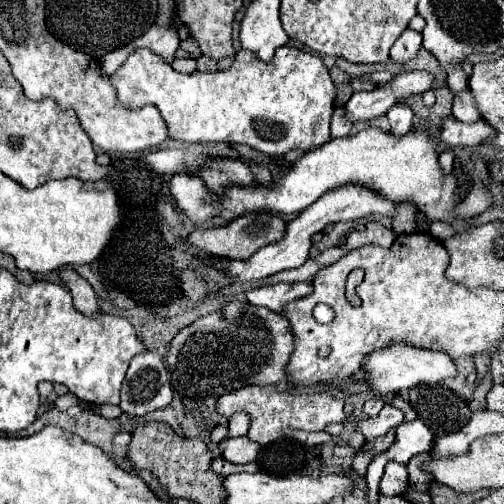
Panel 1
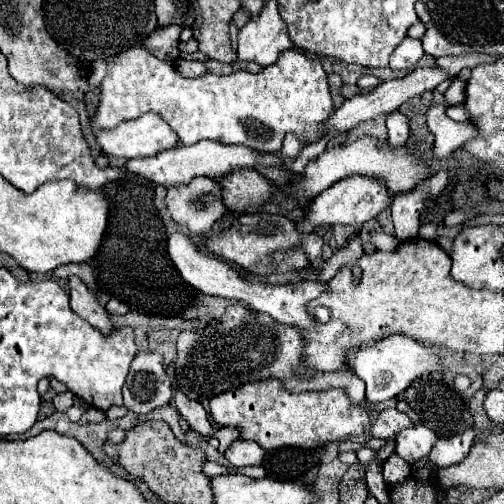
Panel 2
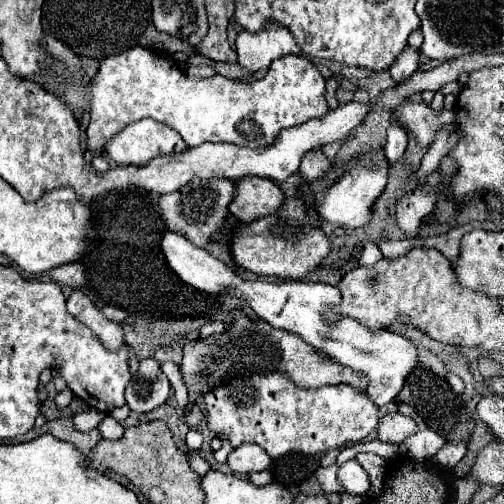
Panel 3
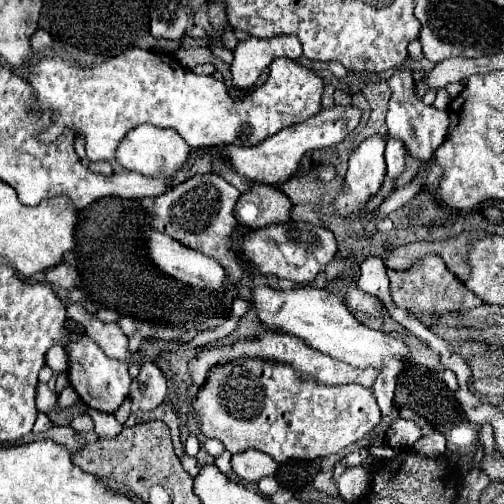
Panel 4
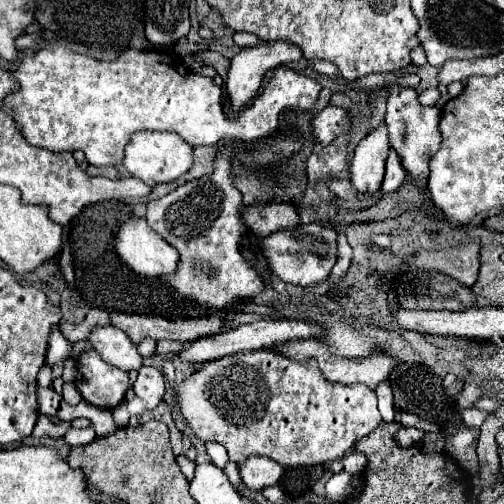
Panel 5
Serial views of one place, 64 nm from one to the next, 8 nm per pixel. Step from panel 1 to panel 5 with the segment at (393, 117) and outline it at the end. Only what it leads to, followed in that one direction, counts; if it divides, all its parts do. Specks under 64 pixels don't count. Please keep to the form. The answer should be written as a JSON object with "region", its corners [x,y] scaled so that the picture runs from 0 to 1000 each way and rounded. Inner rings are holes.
{"region":[[[774,298],[770,321],[766,321],[766,349],[762,349],[762,365],[758,365],[758,385],[770,389],[770,385],[790,381],[802,353],[806,353],[806,345],[802,345],[802,333],[794,325],[794,313],[782,298]]]}

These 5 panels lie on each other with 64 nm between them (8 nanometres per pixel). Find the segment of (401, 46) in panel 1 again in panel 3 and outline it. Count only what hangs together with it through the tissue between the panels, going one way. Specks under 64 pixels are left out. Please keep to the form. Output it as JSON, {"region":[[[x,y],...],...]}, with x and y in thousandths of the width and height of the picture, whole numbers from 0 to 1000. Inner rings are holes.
{"region":[[[813,91],[802,95],[802,103],[794,107],[794,115],[774,135],[774,151],[778,151],[778,159],[786,167],[806,163],[829,139],[829,111],[833,111],[829,99],[817,99]]]}

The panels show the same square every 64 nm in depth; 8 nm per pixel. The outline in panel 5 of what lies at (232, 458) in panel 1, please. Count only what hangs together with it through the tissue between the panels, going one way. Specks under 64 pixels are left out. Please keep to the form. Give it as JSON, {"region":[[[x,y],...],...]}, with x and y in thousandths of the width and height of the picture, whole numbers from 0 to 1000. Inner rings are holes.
{"region":[[[524,905],[492,909],[484,917],[484,925],[476,929],[480,956],[504,976],[520,976],[532,964],[548,964],[556,956],[560,940],[563,940],[563,929]]]}

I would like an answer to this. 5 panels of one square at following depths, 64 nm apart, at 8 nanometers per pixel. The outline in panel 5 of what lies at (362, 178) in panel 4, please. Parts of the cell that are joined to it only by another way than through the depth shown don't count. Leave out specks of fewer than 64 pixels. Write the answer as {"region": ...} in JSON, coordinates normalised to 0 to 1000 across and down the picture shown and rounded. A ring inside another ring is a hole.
{"region":[[[766,246],[742,254],[710,282],[694,329],[694,357],[710,381],[750,381],[762,353],[762,325],[770,317],[770,254]]]}

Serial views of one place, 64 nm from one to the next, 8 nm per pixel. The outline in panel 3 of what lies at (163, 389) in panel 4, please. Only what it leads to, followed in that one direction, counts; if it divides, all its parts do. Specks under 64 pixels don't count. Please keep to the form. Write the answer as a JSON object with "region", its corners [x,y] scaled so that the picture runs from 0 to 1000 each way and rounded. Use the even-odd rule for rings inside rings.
{"region":[[[306,710],[278,714],[274,738],[250,766],[250,802],[270,817],[298,817],[325,802],[337,778],[337,758],[321,742],[317,722]]]}

